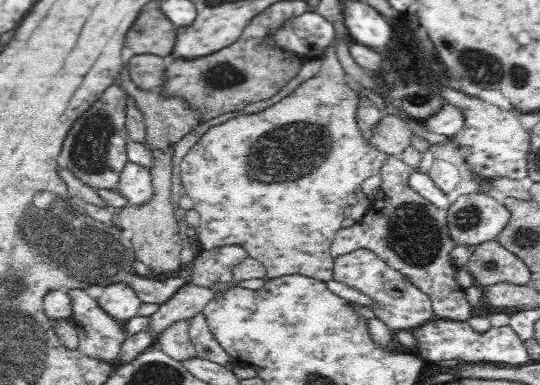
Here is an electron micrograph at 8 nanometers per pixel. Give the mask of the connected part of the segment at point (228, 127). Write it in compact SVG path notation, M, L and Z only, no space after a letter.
M330 47L324 57L322 57L322 71L304 81L296 91L294 95L288 95L286 99L282 99L280 103L268 107L266 111L260 111L258 113L246 114L236 116L236 119L232 118L224 123L208 129L198 139L198 143L188 151L184 160L180 163L180 177L183 188L188 193L188 197L194 201L194 209L200 213L201 225L199 232L196 234L197 244L199 250L209 250L212 248L222 247L225 245L238 245L246 250L246 253L257 259L262 263L263 267L267 271L267 279L284 277L287 275L304 274L306 277L313 277L320 281L330 281L333 279L333 265L335 258L331 253L331 245L334 241L335 233L342 229L342 221L344 221L344 208L348 206L348 195L356 191L365 179L372 177L373 175L379 175L384 161L389 156L382 151L376 150L373 146L368 145L366 138L361 132L362 126L357 122L357 109L360 105L360 95L354 92L347 83L344 83L345 70L342 68L342 64L336 56L334 47Z

